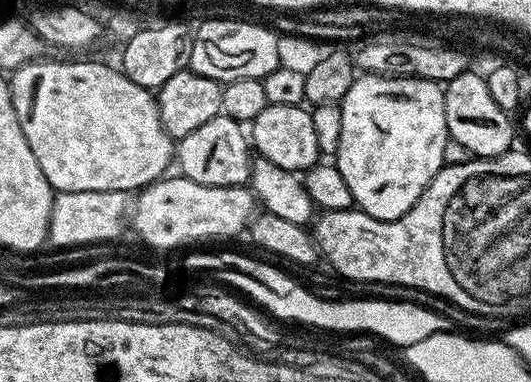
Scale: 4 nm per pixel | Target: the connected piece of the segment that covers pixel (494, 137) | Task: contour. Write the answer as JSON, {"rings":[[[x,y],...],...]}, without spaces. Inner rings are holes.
{"rings":[[[466,69],[459,73],[459,77],[444,84],[444,88],[449,138],[460,150],[467,151],[470,156],[479,159],[490,159],[505,154],[514,146],[510,112],[495,103],[484,74],[476,75],[473,69]]]}

